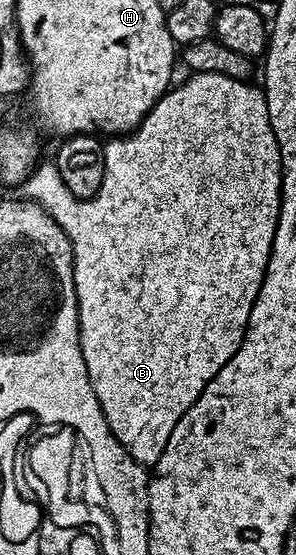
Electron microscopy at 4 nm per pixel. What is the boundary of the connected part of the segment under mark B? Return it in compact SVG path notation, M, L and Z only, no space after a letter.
M193 73L188 77L190 78L186 79L181 86L173 85L171 89L165 92L154 104L154 108L150 113L140 121L140 125L135 130L131 131L127 136L109 137L103 143L104 175L102 176L102 188L98 188L98 192L93 198L79 198L78 196L74 196L74 192L66 190L60 179L59 172L56 170L55 165L52 164L48 164L48 166L44 166L44 164L37 165L36 169L22 183L22 189L24 189L23 197L29 202L36 202L47 214L50 214L55 222L64 229L66 236L70 240L70 244L72 245L74 288L76 289L78 320L80 321L82 360L86 360L86 372L90 376L90 384L94 388L94 396L98 396L98 404L106 416L106 424L110 428L110 432L118 440L118 444L122 444L122 448L126 448L126 452L130 452L132 459L139 466L145 468L151 468L156 465L157 460L162 456L162 452L170 440L170 432L174 432L174 424L178 424L178 420L182 420L182 416L190 408L190 404L194 404L194 400L198 400L198 396L202 396L206 384L210 384L210 380L214 380L214 376L218 376L220 369L232 359L234 352L238 352L238 348L244 342L244 334L248 331L250 312L254 308L254 300L258 300L258 292L264 283L266 268L270 260L270 252L274 244L274 232L278 228L278 220L280 219L280 149L278 148L278 140L274 136L274 128L270 124L270 112L264 99L263 89L259 85L256 85L257 87L251 86L253 84L251 81L240 81L226 75Z

